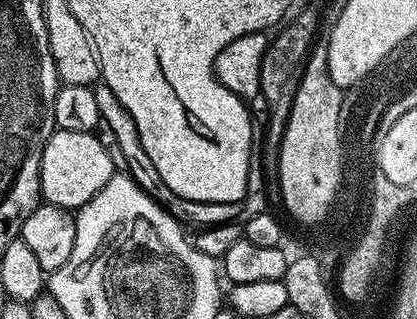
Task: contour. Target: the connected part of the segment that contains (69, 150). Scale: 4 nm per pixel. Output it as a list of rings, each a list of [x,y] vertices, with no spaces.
[[[54,131],[47,139],[39,171],[42,199],[68,210],[83,208],[116,175],[117,168],[95,132]]]

